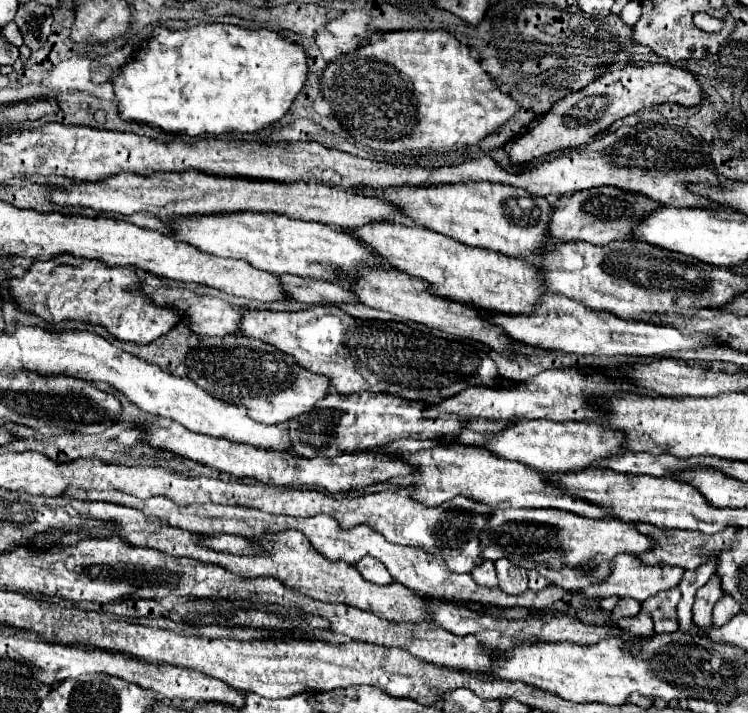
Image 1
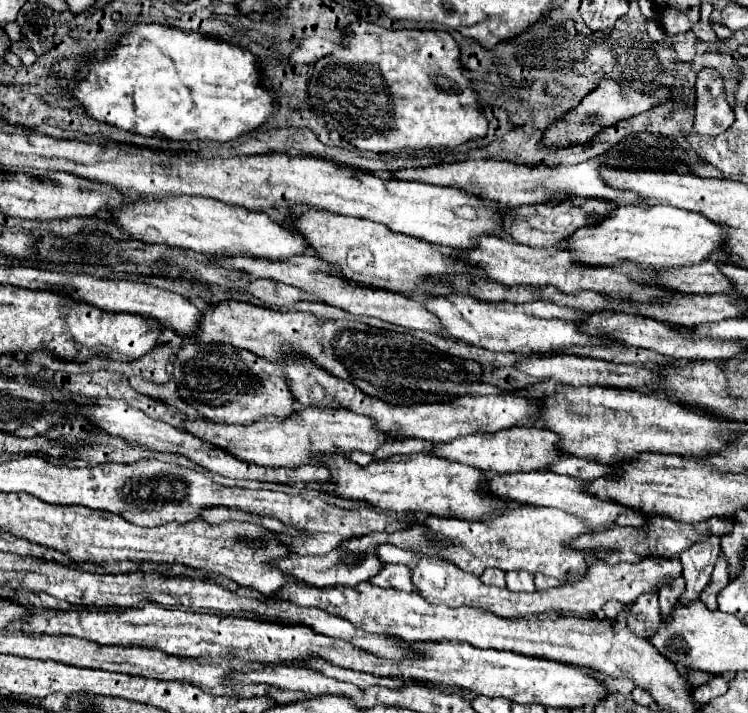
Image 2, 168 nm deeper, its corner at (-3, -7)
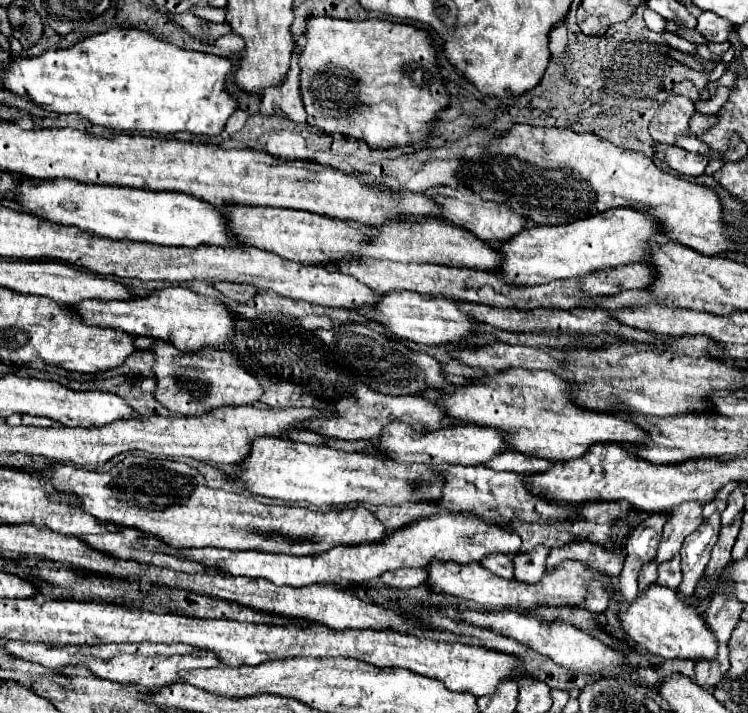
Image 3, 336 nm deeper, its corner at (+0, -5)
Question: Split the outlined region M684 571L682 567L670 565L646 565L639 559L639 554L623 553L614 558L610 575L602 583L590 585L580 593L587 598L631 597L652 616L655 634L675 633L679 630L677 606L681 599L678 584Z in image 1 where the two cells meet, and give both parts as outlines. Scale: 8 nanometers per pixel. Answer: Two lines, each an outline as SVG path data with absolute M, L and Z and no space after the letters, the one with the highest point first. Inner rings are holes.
M623 553L614 558L610 575L602 583L590 585L580 593L587 596L587 598L608 598L613 595L619 598L631 597L631 599L635 599L642 604L653 595L678 587L684 571L682 567L670 565L646 565L639 559L639 554Z
M679 587L662 591L642 603L643 610L650 613L655 634L675 633L679 630L677 606L681 599Z

